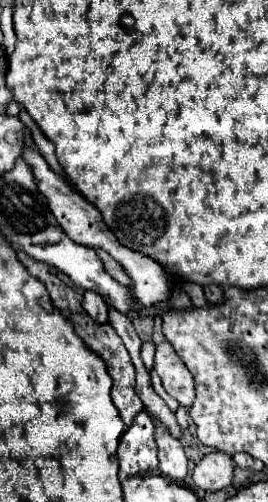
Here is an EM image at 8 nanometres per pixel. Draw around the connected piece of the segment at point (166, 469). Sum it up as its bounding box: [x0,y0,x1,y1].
[155,424,187,482]

